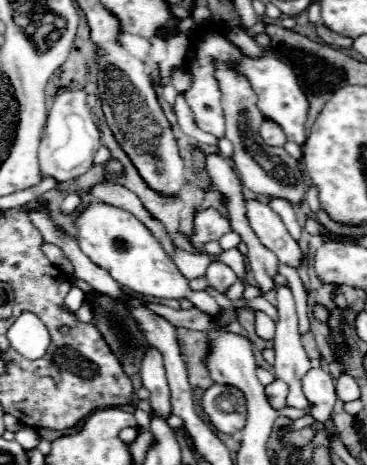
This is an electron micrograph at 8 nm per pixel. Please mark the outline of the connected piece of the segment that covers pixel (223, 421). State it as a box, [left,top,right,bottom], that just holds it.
[202,384,246,434]

